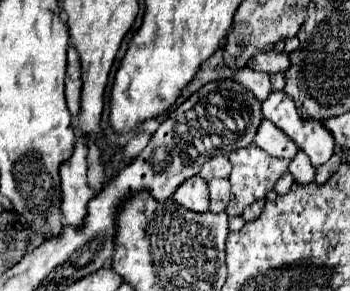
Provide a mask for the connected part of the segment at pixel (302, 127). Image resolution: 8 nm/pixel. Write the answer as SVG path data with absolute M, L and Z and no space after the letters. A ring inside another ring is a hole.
M272 92L262 102L262 116L274 122L302 152L308 154L312 166L320 166L334 154L334 136L320 120L302 120L293 100L284 92Z

